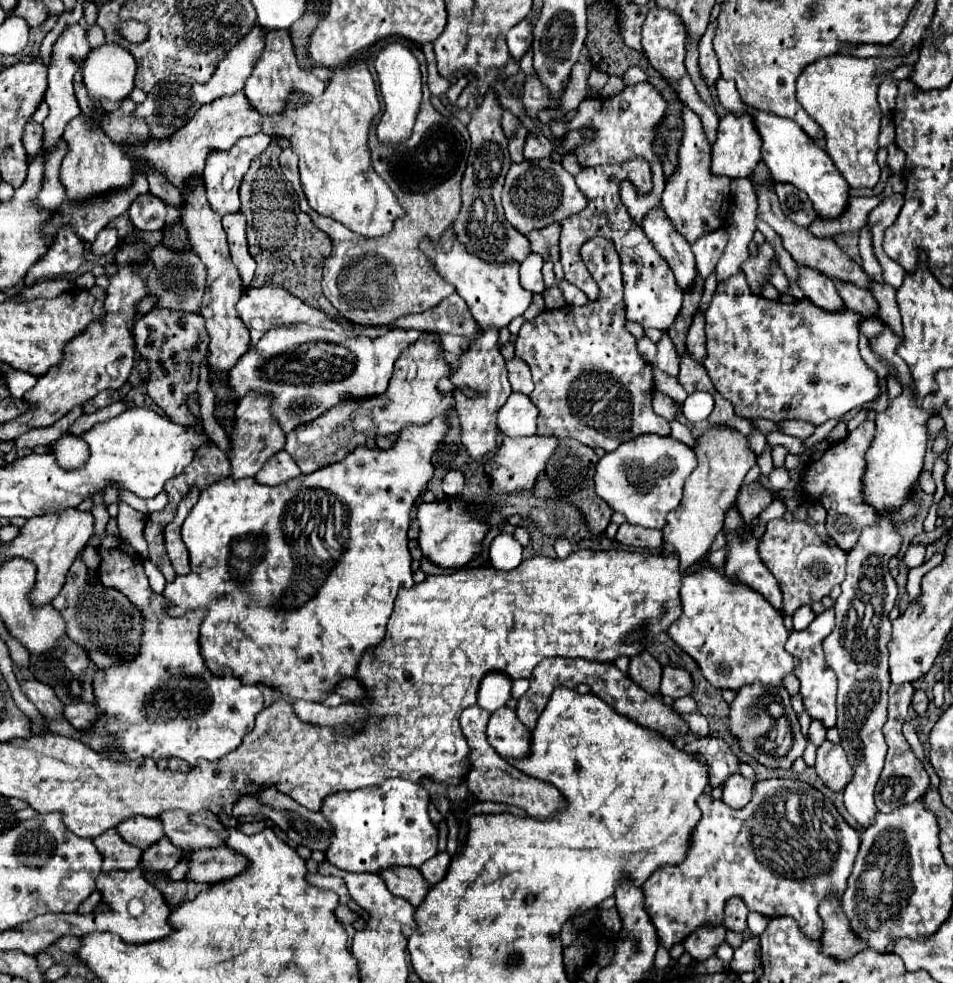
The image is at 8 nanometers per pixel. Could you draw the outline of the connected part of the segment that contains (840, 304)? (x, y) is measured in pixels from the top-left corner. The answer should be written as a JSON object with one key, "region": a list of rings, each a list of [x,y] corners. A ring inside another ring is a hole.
{"region":[[[801,270],[799,288],[809,296],[809,300],[827,312],[841,312],[845,310],[845,302],[839,296],[833,282],[821,278],[821,274],[813,274],[813,270]]]}

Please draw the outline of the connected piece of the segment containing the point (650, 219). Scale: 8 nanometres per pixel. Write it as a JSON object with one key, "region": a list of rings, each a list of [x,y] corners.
{"region":[[[653,208],[643,222],[643,232],[653,244],[653,248],[659,252],[659,256],[669,264],[669,268],[675,274],[677,286],[687,292],[693,288],[697,270],[693,262],[691,246],[669,226],[669,220],[665,214],[661,214],[661,208]]]}

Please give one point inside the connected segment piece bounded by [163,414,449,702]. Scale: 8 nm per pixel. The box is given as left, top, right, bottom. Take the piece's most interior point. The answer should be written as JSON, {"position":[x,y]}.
{"position":[330,551]}

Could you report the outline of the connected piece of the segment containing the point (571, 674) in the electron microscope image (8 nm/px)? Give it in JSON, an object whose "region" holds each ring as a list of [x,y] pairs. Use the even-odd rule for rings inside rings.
{"region":[[[545,658],[541,664],[535,666],[531,678],[529,678],[531,686],[529,690],[517,700],[517,718],[529,728],[533,730],[539,714],[543,712],[551,690],[565,686],[565,688],[577,688],[579,684],[587,684],[591,688],[591,692],[595,696],[599,696],[603,702],[607,702],[617,714],[637,722],[639,726],[645,726],[649,730],[657,730],[661,734],[665,734],[667,738],[679,738],[685,736],[689,732],[687,724],[681,720],[681,716],[663,702],[661,694],[649,694],[645,692],[641,686],[637,686],[627,674],[623,674],[615,664],[611,662],[585,662],[585,660],[571,660],[571,658]]]}

